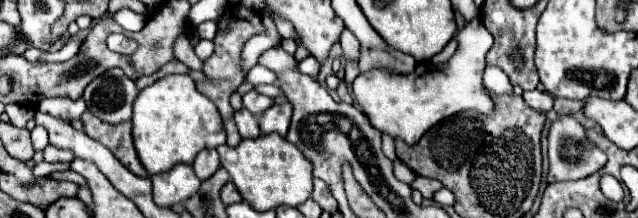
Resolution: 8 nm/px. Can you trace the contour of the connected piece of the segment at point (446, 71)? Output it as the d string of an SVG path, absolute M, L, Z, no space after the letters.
M474 18L458 32L456 40L458 48L454 56L444 64L420 62L412 74L398 74L384 68L374 68L366 74L360 74L352 82L354 100L362 106L374 128L390 134L392 138L402 138L406 144L416 144L426 130L458 112L494 112L494 100L490 98L482 80L486 68L484 58L492 48L492 34L484 28L480 18Z

